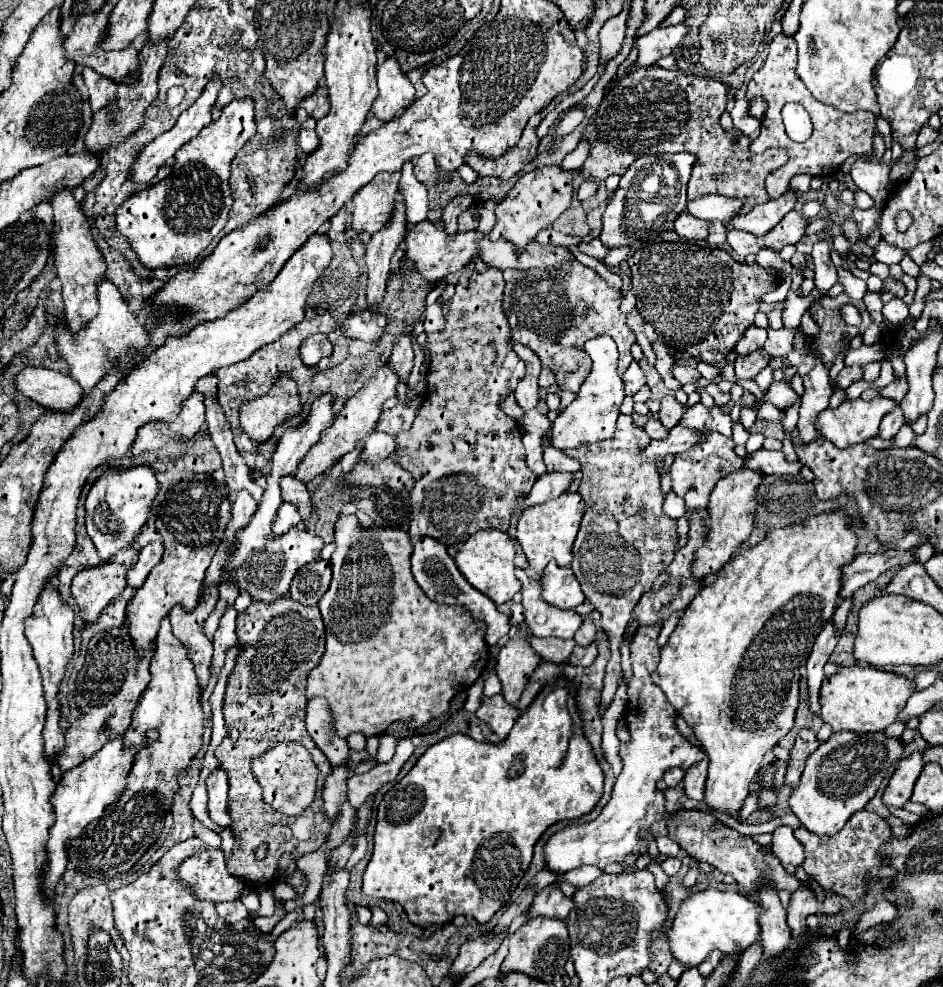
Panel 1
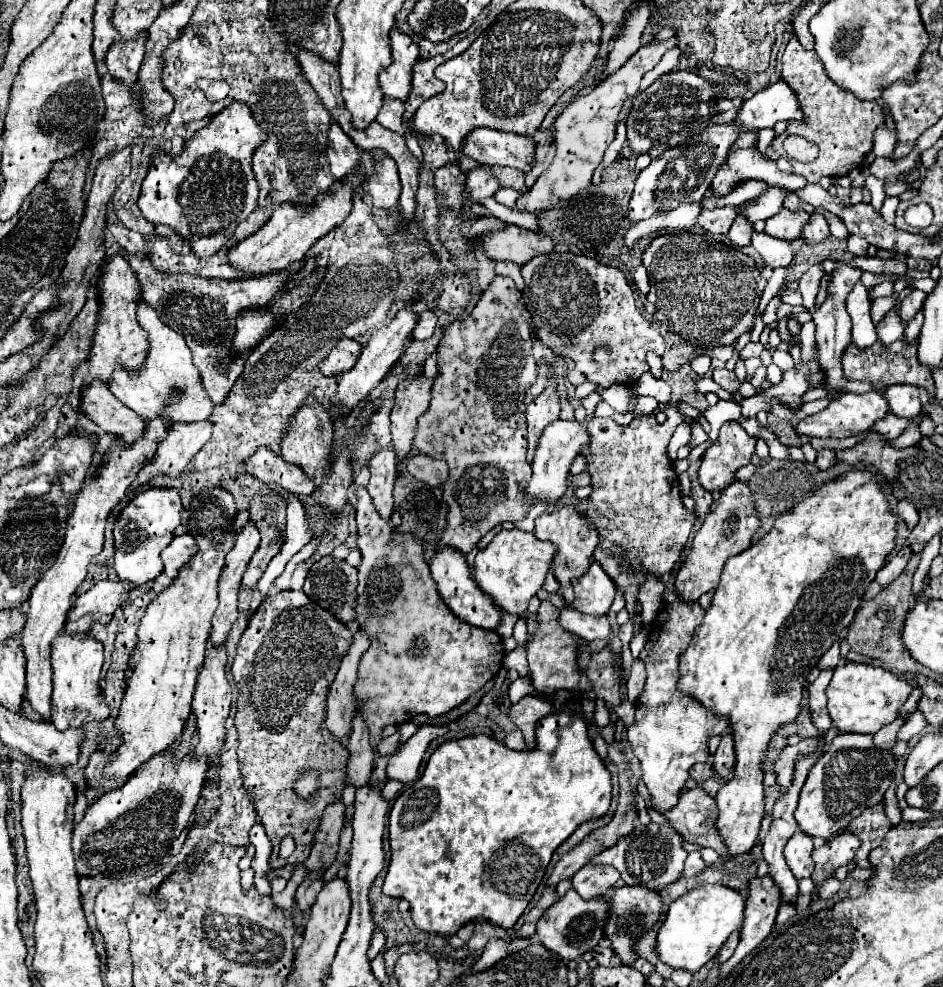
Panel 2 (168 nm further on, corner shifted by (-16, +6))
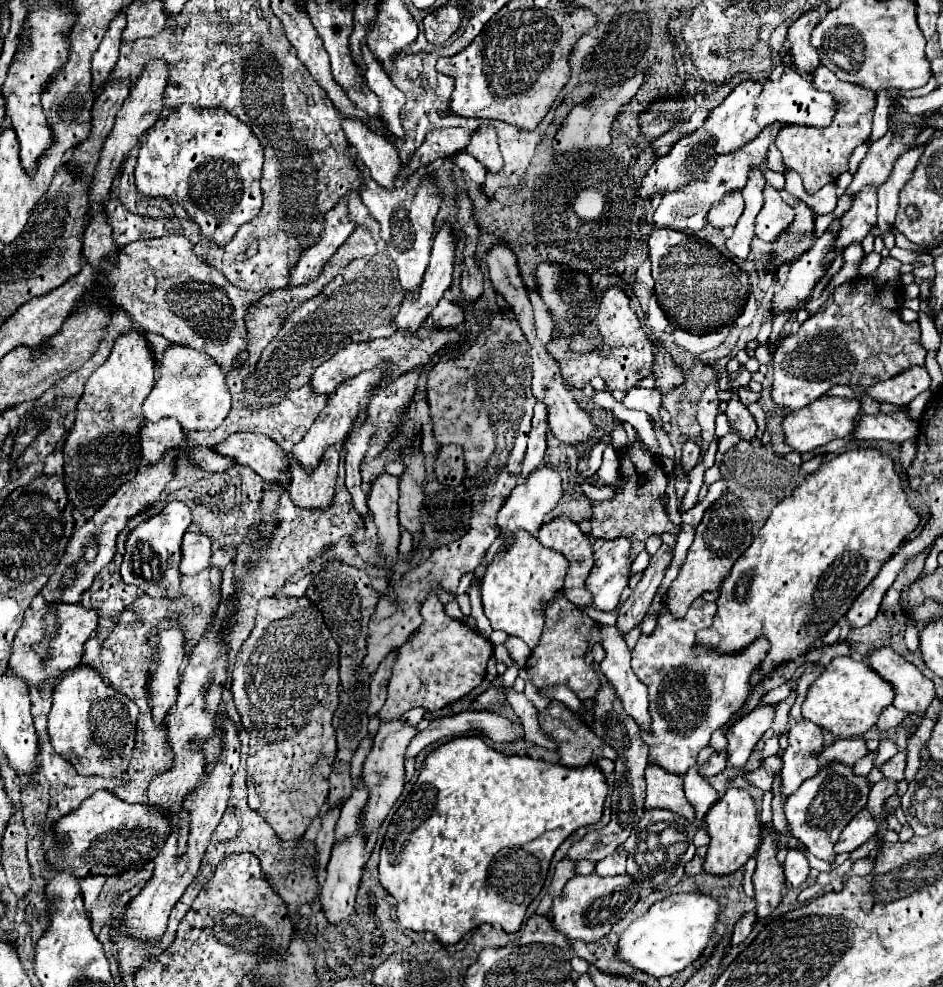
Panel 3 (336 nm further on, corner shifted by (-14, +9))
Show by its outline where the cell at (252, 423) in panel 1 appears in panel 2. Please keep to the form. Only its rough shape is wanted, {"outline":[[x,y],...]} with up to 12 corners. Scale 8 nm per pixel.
{"outline":[[304,399],[284,431],[282,457],[308,477],[330,471],[332,419]]}

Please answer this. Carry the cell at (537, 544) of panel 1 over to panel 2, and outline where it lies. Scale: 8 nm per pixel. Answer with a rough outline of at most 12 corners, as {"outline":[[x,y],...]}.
{"outline":[[574,505],[536,519],[534,535],[556,545],[554,575],[564,599],[590,567],[596,527]]}

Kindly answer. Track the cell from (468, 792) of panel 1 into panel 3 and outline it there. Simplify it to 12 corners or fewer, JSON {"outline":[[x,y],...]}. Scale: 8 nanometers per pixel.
{"outline":[[426,758],[378,878],[398,922],[518,932],[546,876],[518,848],[602,818],[598,766]]}

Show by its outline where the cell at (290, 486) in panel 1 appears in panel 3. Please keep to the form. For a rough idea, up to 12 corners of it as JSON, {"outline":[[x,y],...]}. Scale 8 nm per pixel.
{"outline":[[238,432],[222,456],[266,482],[290,484],[284,450],[264,434]]}

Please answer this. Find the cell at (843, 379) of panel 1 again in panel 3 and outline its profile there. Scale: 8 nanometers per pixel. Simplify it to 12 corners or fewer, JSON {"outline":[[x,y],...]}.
{"outline":[[902,262],[836,286],[774,352],[772,400],[924,366]]}

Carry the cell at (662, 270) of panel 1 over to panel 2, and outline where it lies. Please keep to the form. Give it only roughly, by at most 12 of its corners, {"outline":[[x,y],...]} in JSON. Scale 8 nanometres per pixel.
{"outline":[[710,235],[642,255],[654,319],[704,349],[754,327],[766,279]]}

